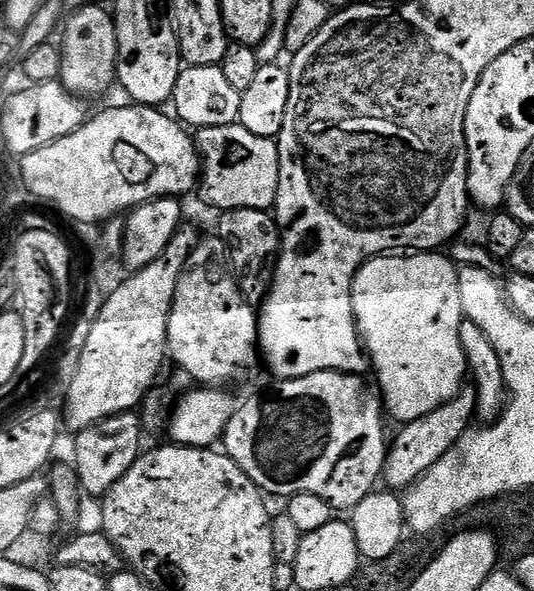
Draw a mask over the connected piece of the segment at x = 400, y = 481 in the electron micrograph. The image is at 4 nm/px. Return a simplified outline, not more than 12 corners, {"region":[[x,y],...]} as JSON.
{"region":[[463,391],[406,422],[383,458],[399,491],[463,436],[473,397]]}

